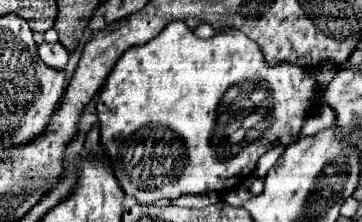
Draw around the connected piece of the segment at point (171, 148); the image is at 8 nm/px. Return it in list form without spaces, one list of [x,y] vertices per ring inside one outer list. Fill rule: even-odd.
[[[173,20],[169,22],[153,40],[149,40],[143,46],[133,46],[129,48],[119,62],[115,64],[113,72],[109,74],[103,90],[99,92],[99,100],[97,100],[97,114],[99,114],[99,128],[101,128],[101,140],[105,146],[105,152],[111,158],[113,164],[113,172],[121,184],[121,188],[125,190],[125,194],[133,196],[139,204],[155,204],[159,200],[175,200],[187,194],[203,194],[203,192],[227,192],[231,188],[241,186],[255,170],[257,160],[271,150],[273,146],[281,146],[281,144],[291,144],[301,136],[301,128],[305,124],[305,120],[309,118],[309,114],[319,106],[319,94],[315,90],[315,74],[311,68],[293,64],[293,62],[279,62],[275,66],[269,66],[265,62],[265,56],[259,48],[257,42],[249,40],[245,34],[241,34],[241,30],[217,30],[215,36],[211,36],[209,40],[201,40],[197,38],[185,22],[181,20]]]

